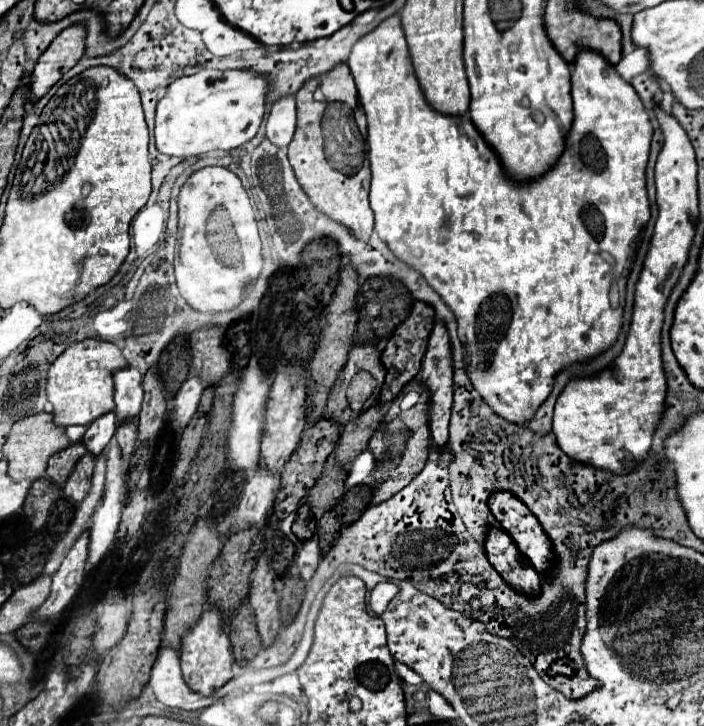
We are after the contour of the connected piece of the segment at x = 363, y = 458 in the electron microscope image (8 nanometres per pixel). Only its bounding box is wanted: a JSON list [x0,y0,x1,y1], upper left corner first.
[345,450,375,488]

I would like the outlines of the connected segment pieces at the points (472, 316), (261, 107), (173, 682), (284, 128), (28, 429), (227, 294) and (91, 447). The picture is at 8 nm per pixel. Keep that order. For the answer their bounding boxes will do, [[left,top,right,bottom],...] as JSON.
[[349,14,653,424],[155,70,269,156],[149,648,233,710],[267,96,295,148],[3,412,71,480],[175,166,263,312],[83,412,117,456]]

